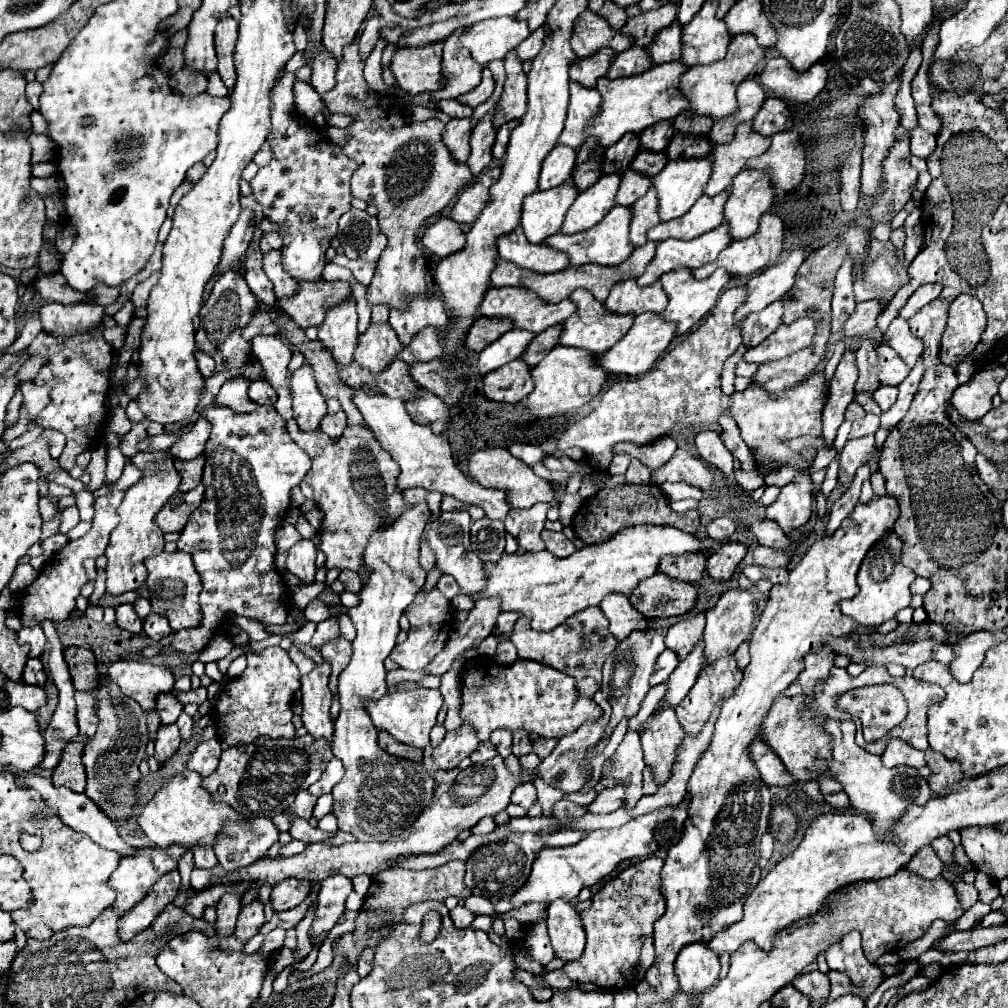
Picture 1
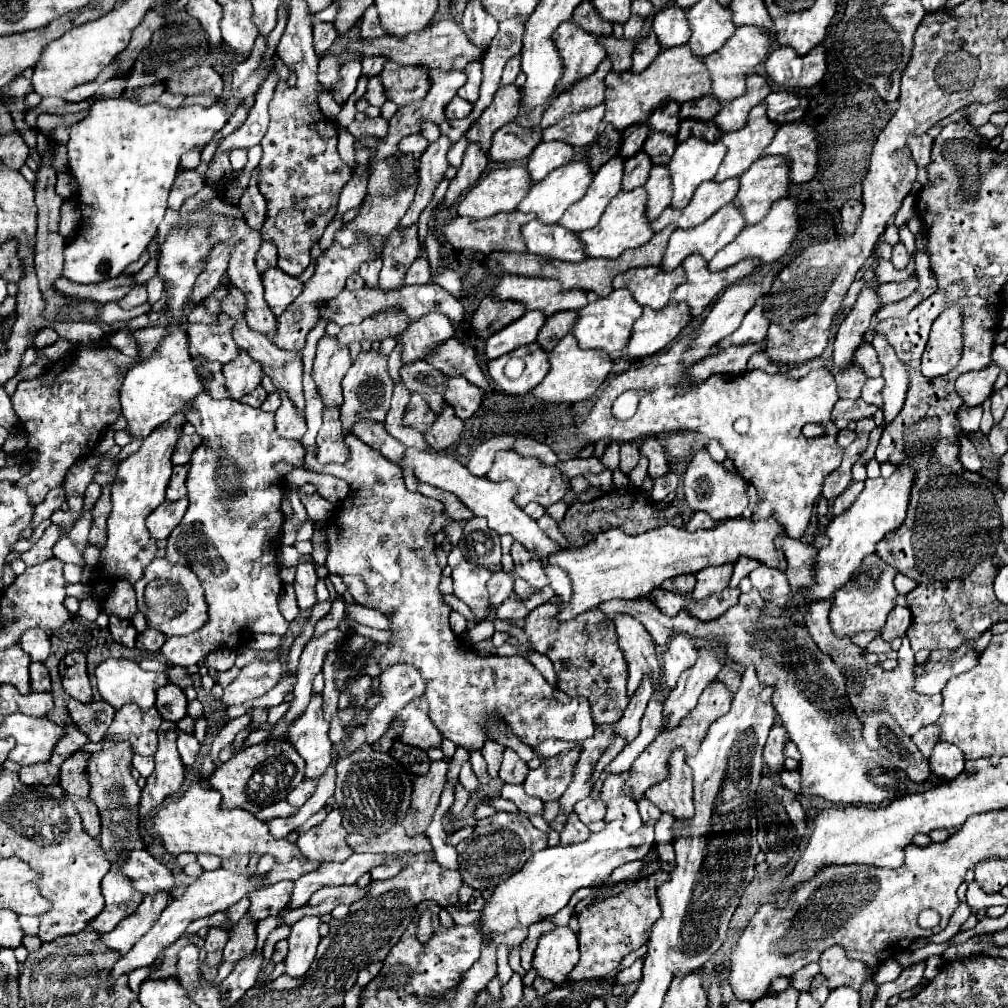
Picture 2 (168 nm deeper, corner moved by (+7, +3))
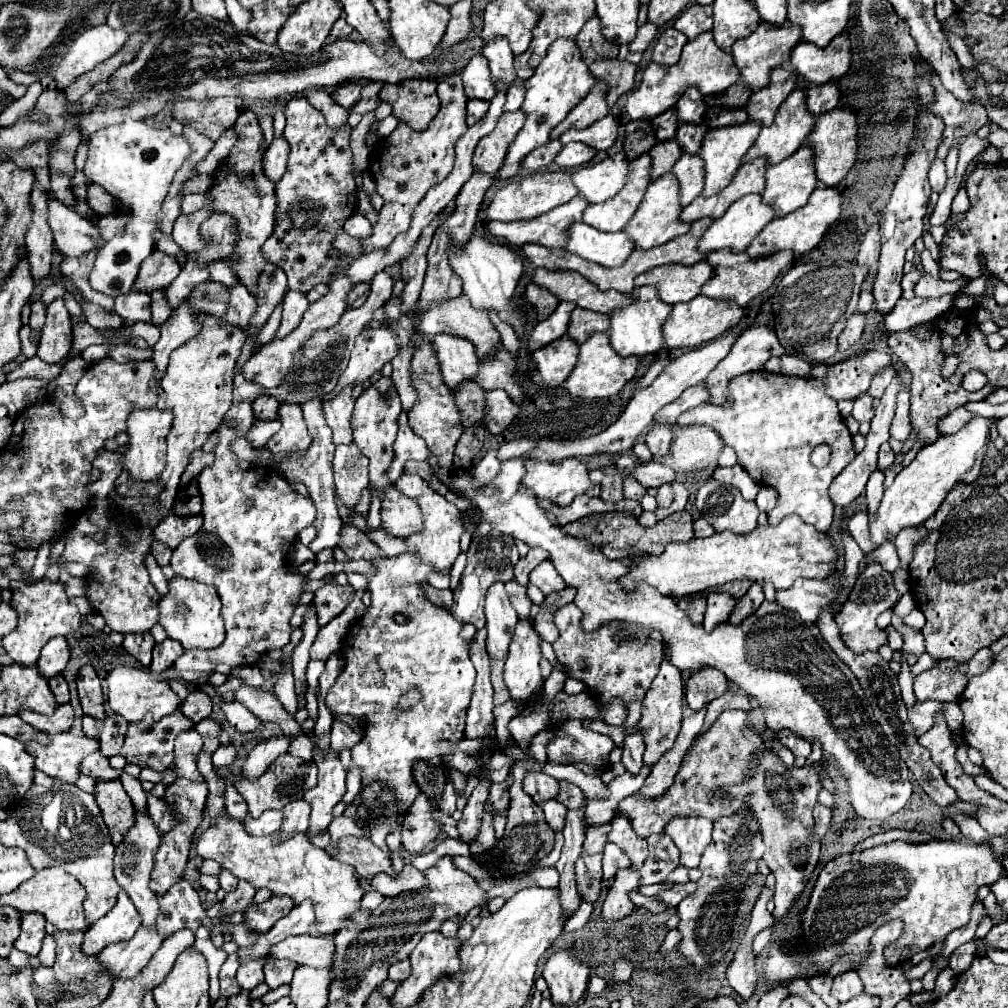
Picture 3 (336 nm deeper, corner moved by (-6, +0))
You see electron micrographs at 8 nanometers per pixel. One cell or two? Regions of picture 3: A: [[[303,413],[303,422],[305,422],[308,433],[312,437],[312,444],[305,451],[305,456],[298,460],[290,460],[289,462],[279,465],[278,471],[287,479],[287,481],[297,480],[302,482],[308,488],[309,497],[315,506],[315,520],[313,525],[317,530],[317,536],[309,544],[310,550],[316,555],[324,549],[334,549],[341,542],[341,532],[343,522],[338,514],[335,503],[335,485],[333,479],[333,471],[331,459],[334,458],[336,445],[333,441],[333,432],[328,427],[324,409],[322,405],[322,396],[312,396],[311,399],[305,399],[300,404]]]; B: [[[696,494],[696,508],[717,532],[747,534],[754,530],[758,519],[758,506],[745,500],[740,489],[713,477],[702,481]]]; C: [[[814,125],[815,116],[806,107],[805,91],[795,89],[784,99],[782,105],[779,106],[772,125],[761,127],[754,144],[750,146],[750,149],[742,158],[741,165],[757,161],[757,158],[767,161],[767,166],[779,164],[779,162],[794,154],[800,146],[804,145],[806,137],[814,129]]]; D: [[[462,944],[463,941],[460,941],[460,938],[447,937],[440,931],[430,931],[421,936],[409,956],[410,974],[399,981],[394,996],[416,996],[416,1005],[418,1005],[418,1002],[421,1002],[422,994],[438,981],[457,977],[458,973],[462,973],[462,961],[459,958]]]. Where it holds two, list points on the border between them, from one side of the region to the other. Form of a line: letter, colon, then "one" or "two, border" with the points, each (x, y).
A: one
B: one
C: one
D: one

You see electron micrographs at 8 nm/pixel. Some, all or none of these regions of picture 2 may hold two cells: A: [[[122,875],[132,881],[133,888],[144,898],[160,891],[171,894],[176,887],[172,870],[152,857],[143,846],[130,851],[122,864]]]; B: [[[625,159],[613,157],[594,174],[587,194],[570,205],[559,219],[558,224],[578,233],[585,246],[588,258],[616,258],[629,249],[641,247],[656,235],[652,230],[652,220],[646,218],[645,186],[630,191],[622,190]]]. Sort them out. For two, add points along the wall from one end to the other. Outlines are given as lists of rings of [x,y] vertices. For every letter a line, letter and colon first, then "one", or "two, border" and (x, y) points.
A: one
B: two, border (622, 190), (604, 208), (599, 222), (578, 234)

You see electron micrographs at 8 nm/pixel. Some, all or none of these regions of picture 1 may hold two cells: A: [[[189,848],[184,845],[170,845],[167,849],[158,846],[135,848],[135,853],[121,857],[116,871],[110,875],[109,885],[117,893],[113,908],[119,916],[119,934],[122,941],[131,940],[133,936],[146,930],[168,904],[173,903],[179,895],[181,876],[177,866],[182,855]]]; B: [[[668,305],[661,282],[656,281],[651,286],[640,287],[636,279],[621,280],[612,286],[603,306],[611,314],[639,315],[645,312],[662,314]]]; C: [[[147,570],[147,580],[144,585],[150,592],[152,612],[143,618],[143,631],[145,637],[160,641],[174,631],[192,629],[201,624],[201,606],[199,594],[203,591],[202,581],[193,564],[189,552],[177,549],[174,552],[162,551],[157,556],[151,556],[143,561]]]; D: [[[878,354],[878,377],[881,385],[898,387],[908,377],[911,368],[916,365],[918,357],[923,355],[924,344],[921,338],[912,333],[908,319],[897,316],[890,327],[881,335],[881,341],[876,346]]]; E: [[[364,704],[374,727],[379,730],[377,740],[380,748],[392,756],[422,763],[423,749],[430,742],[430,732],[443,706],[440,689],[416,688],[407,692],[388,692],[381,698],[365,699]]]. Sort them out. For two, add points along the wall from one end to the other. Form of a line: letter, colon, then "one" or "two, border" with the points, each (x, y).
A: two, border (176, 869), (166, 872), (151, 887), (151, 890), (122, 917)
B: one
C: two, border (153, 610), (167, 619), (172, 630)
D: two, border (881, 341), (887, 343), (910, 369)
E: two, border (379, 731), (381, 729), (387, 731), (394, 738), (422, 749)

